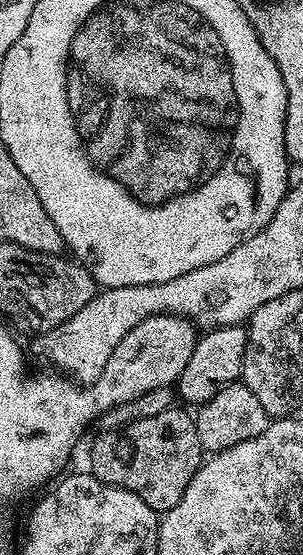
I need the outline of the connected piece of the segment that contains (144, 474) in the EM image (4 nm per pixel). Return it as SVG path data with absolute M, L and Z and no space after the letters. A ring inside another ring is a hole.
M171 408L156 416L136 419L120 429L97 433L96 443L92 446L92 477L134 492L154 511L174 508L174 504L182 500L186 484L190 484L202 461L196 419L184 410Z

